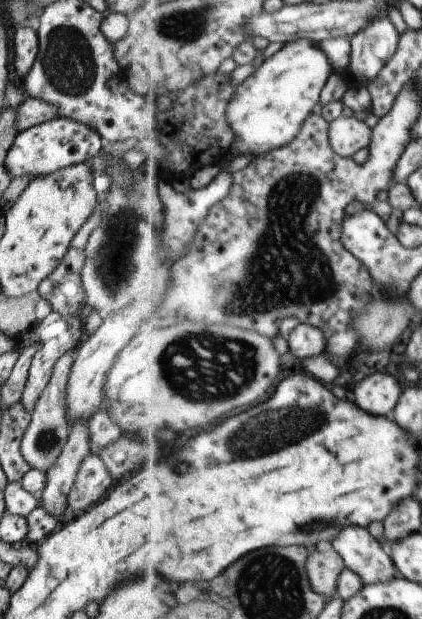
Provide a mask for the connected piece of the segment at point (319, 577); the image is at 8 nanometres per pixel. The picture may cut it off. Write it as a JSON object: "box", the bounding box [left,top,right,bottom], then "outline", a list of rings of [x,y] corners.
{"box":[307,545,347,600],"outline":[[[330,545],[330,550],[310,550],[307,559],[307,571],[313,589],[320,594],[326,595],[327,600],[338,596],[337,582],[342,570],[347,568],[342,555]]]}

